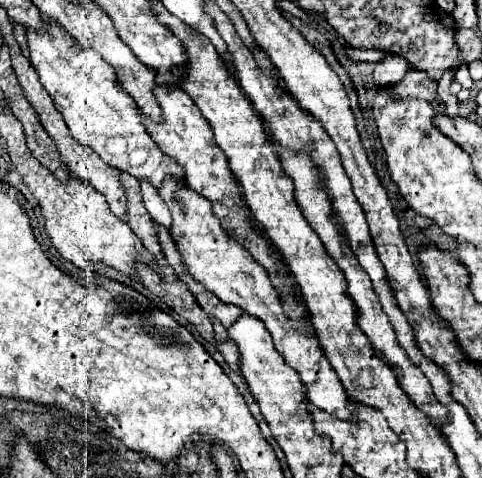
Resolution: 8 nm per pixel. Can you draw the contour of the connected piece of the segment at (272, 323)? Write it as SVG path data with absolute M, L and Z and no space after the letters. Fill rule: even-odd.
M166 177L162 181L162 185L158 187L158 195L162 197L162 201L168 205L170 213L172 213L170 235L172 235L172 241L174 241L178 253L184 259L188 273L196 281L200 281L208 291L212 291L218 299L222 299L224 303L232 303L232 305L240 307L242 311L264 321L264 325L272 333L274 345L276 345L276 349L280 349L280 355L284 357L284 361L292 369L296 369L298 375L302 377L310 403L336 415L338 419L350 419L350 415L348 415L350 411L346 409L348 395L346 395L336 371L330 367L328 359L324 357L324 351L320 349L318 339L312 335L306 335L306 333L298 333L292 327L290 319L286 317L286 313L280 305L278 293L272 287L268 273L264 273L264 267L258 261L254 261L252 255L222 229L220 221L212 213L212 205L208 205L208 199L196 195L194 189L190 189L188 185L180 183L174 177Z

